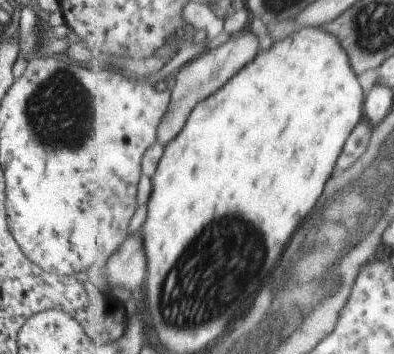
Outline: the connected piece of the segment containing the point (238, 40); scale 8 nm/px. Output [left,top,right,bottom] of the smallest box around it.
[158,30,258,147]

